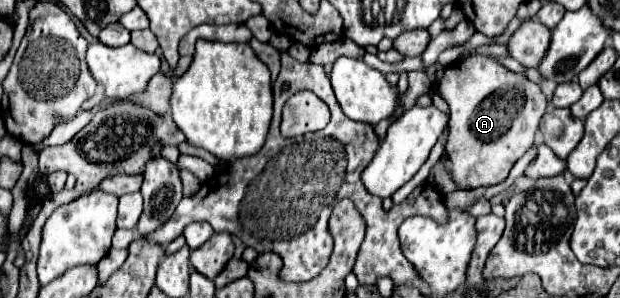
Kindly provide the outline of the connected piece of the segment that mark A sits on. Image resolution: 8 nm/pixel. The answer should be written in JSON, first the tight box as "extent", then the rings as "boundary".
{"extent":[435,57,547,189],"boundary":[[[471,57],[463,61],[455,61],[447,67],[445,77],[435,85],[435,89],[443,95],[449,105],[449,137],[447,137],[447,153],[453,169],[453,179],[461,189],[477,189],[499,185],[507,179],[511,167],[527,153],[535,143],[535,131],[539,127],[541,117],[547,113],[547,97],[539,89],[537,83],[531,83],[521,73],[513,73],[499,65],[489,57]]]}

